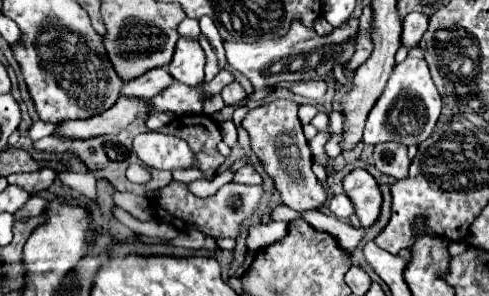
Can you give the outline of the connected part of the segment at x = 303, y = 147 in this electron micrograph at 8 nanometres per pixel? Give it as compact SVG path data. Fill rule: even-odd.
M275 100L271 104L263 104L255 110L249 110L241 126L249 134L249 146L253 154L263 164L263 170L273 178L275 188L281 196L281 204L289 206L295 212L321 210L327 202L327 190L321 186L321 182L315 178L311 170L313 156L307 138L303 136L297 108L299 104L291 100Z

